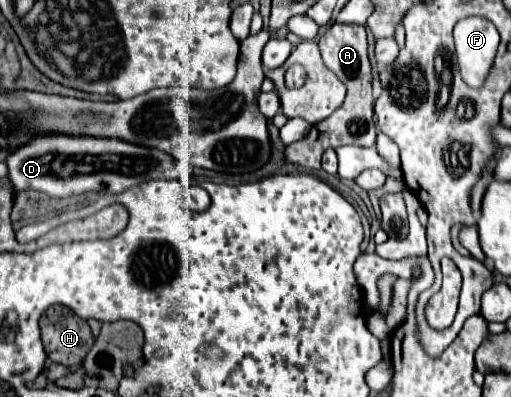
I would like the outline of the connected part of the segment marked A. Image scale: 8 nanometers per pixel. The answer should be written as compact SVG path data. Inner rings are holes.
M332 24L326 34L318 40L324 64L346 84L346 100L344 104L326 120L322 120L320 130L314 126L310 132L290 144L284 152L286 160L292 164L300 164L312 170L320 168L320 158L326 148L338 148L344 144L354 146L374 146L376 142L376 126L374 126L374 98L372 98L372 68L368 60L368 42L366 42L366 28L360 24Z

